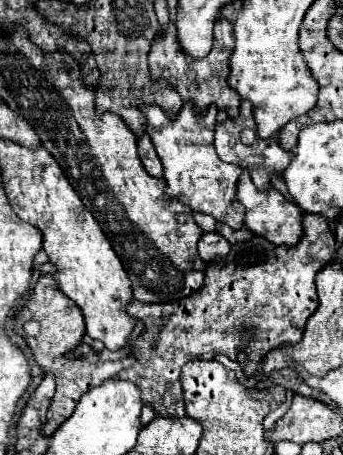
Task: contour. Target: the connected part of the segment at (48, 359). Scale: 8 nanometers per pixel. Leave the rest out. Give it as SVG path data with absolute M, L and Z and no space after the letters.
M43 275L37 281L31 299L25 303L25 311L19 311L19 315L17 315L17 333L21 337L25 337L25 341L29 343L29 347L31 347L35 359L39 361L39 365L43 367L43 371L53 373L57 379L57 391L55 391L55 397L51 399L47 423L43 429L45 435L51 435L67 417L71 417L71 413L83 393L97 387L105 379L115 377L119 371L123 371L135 363L135 359L129 355L121 361L97 361L97 363L65 357L67 353L75 351L75 347L81 343L81 339L85 335L85 317L83 317L81 309L75 305L75 301L71 301L59 289L59 283L53 275Z

